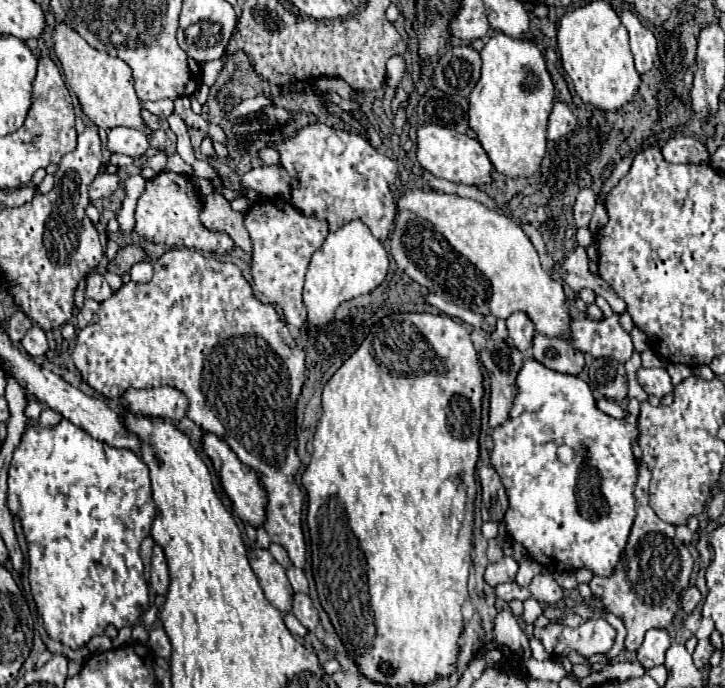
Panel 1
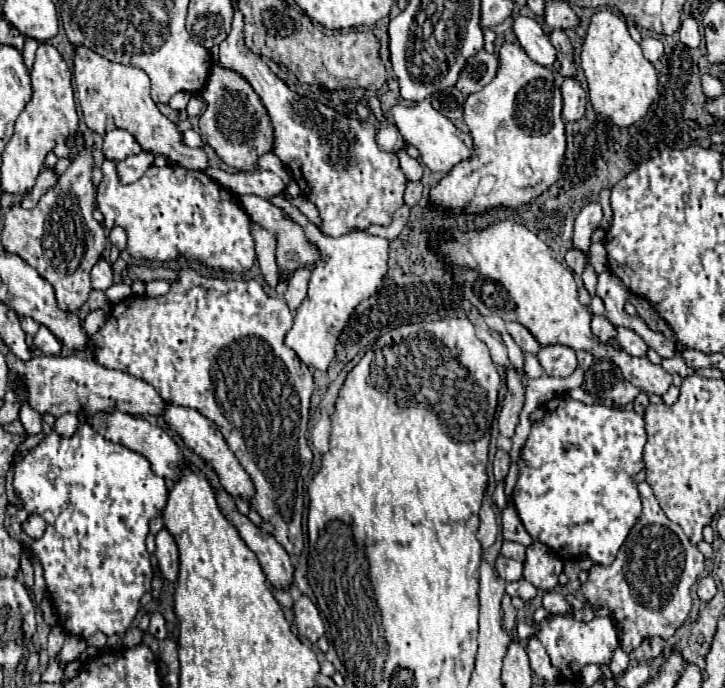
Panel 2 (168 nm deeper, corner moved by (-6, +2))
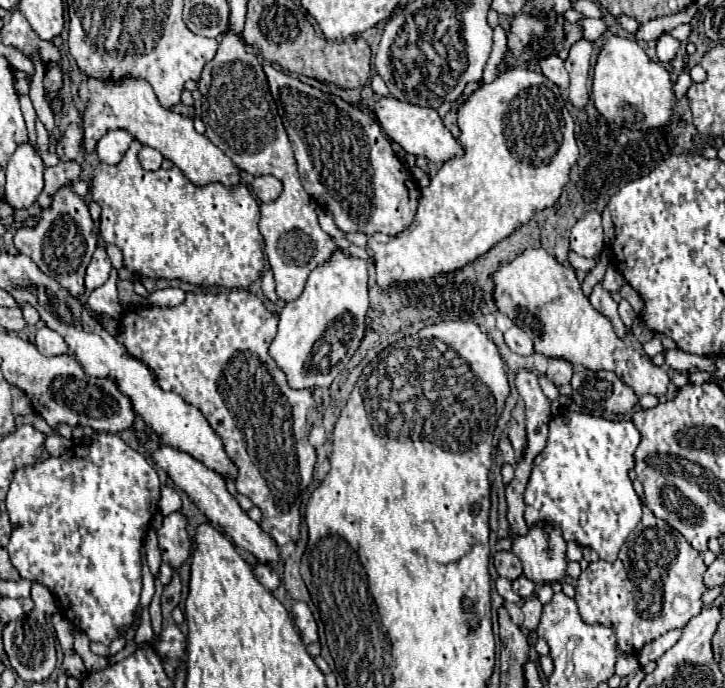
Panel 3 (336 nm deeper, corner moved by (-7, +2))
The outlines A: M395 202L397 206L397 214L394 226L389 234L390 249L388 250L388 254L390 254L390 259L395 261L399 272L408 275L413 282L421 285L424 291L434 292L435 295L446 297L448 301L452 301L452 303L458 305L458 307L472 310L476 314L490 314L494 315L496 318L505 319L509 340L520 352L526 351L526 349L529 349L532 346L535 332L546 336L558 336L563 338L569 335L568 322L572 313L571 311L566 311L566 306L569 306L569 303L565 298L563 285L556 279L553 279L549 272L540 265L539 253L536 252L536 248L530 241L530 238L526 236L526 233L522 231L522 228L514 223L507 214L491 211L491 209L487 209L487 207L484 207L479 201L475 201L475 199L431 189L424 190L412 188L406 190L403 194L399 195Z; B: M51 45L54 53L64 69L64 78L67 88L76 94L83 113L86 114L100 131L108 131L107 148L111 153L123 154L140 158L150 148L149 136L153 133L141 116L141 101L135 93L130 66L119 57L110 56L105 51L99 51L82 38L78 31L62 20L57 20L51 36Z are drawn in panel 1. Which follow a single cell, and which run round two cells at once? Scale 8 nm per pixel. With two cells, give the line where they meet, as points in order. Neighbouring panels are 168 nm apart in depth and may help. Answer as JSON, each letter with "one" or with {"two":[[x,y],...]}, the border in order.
{"A":{"two":[[505,319],[512,312],[522,310],[527,314],[535,331]]},"B":{"two":[[107,130],[113,126],[125,125],[140,128],[148,136]]}}

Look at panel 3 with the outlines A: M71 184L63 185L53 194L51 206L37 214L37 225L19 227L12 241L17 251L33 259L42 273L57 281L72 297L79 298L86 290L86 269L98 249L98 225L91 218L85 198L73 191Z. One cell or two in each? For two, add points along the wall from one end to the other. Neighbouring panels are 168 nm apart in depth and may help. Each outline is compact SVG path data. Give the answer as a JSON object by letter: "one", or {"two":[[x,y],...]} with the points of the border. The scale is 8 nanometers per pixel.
{"A":"one"}

